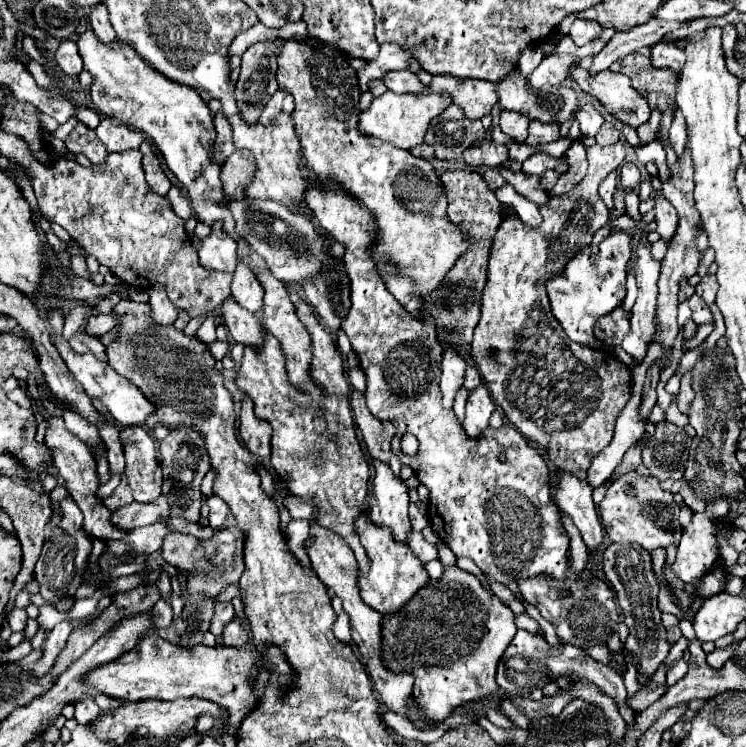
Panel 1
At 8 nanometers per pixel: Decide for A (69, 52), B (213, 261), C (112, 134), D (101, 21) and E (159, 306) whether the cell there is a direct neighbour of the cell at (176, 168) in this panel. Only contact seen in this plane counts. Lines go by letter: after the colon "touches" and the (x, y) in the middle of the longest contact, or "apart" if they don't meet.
A: touches (79, 55)
B: touches (223, 227)
C: touches (122, 123)
D: touches (99, 38)
E: apart

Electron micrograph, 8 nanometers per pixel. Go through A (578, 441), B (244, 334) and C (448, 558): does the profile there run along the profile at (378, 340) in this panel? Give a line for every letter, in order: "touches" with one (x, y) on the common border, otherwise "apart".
A: touches (530, 442)
B: apart
C: touches (449, 547)

